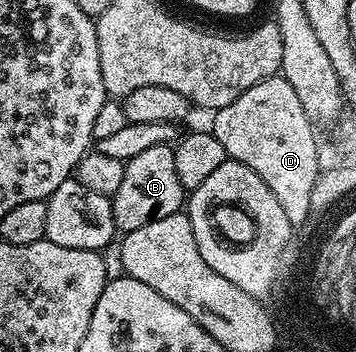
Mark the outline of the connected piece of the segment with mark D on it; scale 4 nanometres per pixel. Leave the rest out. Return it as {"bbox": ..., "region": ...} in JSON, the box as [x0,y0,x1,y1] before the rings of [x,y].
{"bbox":[210,76,322,228],"region":[[[282,76],[267,78],[254,88],[246,88],[238,100],[211,115],[210,133],[222,144],[225,155],[238,164],[246,164],[274,192],[286,220],[300,228],[312,214],[310,196],[315,180],[322,171],[320,154],[316,151],[314,123],[302,112],[302,100]]]}

